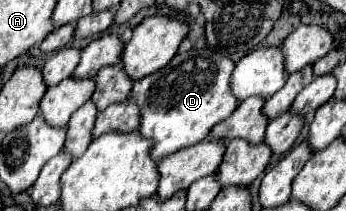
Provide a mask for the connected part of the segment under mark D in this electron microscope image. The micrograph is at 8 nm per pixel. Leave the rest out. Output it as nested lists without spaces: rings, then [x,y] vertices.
[[[211,48],[189,50],[185,54],[175,54],[175,58],[161,68],[133,82],[129,102],[133,102],[139,112],[139,134],[153,140],[151,158],[161,160],[181,148],[193,146],[209,136],[209,130],[229,118],[239,102],[229,90],[229,76],[233,72],[233,60],[221,56]]]

